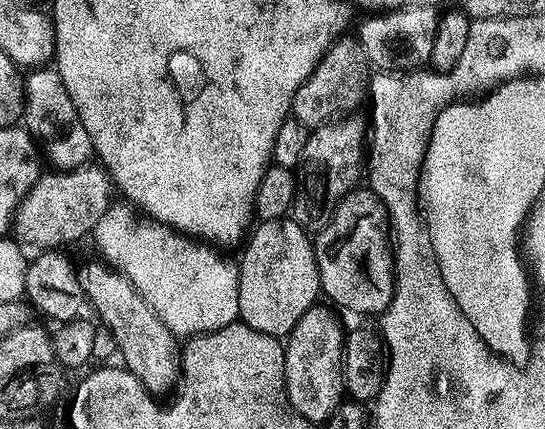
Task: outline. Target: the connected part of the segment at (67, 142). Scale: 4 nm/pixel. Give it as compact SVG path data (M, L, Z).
M54 68L32 69L26 75L25 85L27 102L23 106L21 122L41 147L42 157L46 161L48 158L59 172L88 165L95 149L89 140L89 132L85 132L85 124L81 124L77 116L77 108L73 108L73 100L69 100L69 92L65 92L59 71Z

